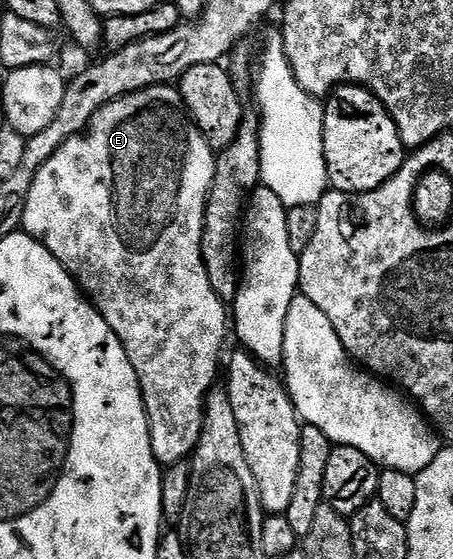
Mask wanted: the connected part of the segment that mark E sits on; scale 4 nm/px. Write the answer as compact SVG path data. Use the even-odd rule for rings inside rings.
M171 84L151 85L149 89L140 89L137 93L128 93L124 97L112 101L92 116L83 133L75 133L40 170L36 173L34 183L30 187L30 195L26 199L23 232L29 233L36 241L40 241L62 263L62 267L80 286L85 297L92 306L106 319L108 326L118 335L130 363L140 380L140 390L144 396L144 406L148 412L148 426L152 436L152 450L161 466L181 464L191 458L196 451L196 444L204 430L204 402L208 400L216 381L216 368L221 368L220 348L224 340L230 337L230 309L210 285L210 275L206 273L206 263L202 259L202 231L204 216L208 206L208 192L212 189L216 175L217 154L208 140L202 135L195 121L188 116L180 99L179 92Z

